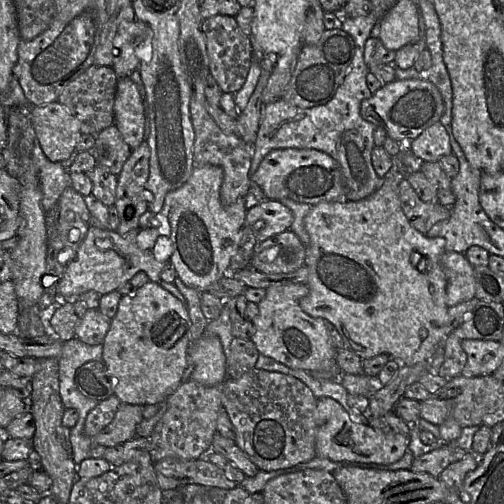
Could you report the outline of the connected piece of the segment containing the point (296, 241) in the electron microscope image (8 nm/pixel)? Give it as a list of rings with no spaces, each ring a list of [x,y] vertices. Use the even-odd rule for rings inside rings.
[[[286,230],[254,247],[250,265],[264,274],[292,273],[304,266],[306,247],[292,230]]]

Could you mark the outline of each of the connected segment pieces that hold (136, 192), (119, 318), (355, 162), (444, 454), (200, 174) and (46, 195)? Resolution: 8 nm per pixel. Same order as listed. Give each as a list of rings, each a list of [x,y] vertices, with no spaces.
[[[143,141],[131,151],[118,175],[116,200],[113,206],[117,209],[120,218],[120,225],[116,232],[121,235],[140,228],[140,217],[148,211],[149,203],[140,197],[140,193],[146,189],[149,157],[149,145],[147,141]]]
[[[151,280],[130,294],[122,296],[116,315],[102,343],[103,358],[114,395],[122,403],[162,405],[182,382],[188,366],[191,320],[187,306]]]
[[[365,43],[362,45],[362,48],[360,51],[355,51],[352,63],[350,65],[350,68],[349,68],[342,84],[338,87],[333,98],[326,104],[306,109],[306,108],[299,108],[297,106],[294,106],[294,105],[280,99],[278,101],[264,105],[262,107],[262,121],[261,121],[261,124],[260,124],[260,127],[258,130],[257,139],[253,145],[253,155],[251,158],[251,168],[250,168],[250,180],[251,180],[251,175],[257,170],[261,161],[272,150],[286,149],[286,148],[314,149],[314,150],[318,150],[318,151],[321,151],[321,152],[324,152],[324,153],[330,155],[339,164],[340,170],[342,173],[342,178],[343,178],[344,200],[345,201],[359,201],[359,200],[365,199],[365,198],[369,197],[370,195],[372,195],[378,189],[378,187],[380,186],[380,179],[373,168],[372,158],[371,158],[372,149],[375,147],[374,140],[373,140],[373,134],[376,129],[376,126],[373,125],[372,123],[366,121],[365,119],[363,119],[360,114],[360,106],[361,106],[362,101],[366,100],[372,96],[372,93],[370,92],[369,88],[367,87],[367,83],[366,83],[366,77],[370,71],[369,71],[369,67],[367,66],[367,64],[364,61],[364,49],[365,49]]]
[[[444,445],[415,458],[410,471],[413,473],[427,473],[438,478],[447,466],[463,459],[466,453],[467,451],[456,445]]]
[[[210,164],[194,166],[189,179],[166,195],[162,210],[150,222],[150,227],[157,228],[161,236],[171,240],[169,262],[177,278],[199,292],[206,291],[214,282],[230,273],[230,261],[245,225],[245,199],[239,198],[231,205],[224,205],[220,198],[222,181],[221,167]]]
[[[35,137],[33,163],[37,167],[37,176],[43,193],[42,207],[50,212],[58,202],[62,192],[71,186],[70,174],[67,174],[60,162],[51,162],[44,154]]]

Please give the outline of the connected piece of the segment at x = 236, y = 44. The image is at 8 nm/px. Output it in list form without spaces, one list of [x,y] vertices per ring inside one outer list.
[[[221,14],[205,19],[201,23],[209,57],[210,74],[223,93],[236,94],[244,85],[253,62],[250,38],[243,34],[235,17]]]

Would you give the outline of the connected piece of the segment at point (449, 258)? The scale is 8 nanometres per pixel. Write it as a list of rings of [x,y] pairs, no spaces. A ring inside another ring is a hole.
[[[445,252],[441,265],[447,279],[446,303],[453,307],[475,297],[474,267],[464,254]]]

